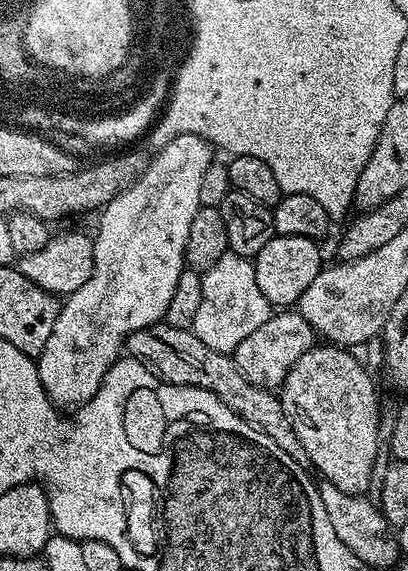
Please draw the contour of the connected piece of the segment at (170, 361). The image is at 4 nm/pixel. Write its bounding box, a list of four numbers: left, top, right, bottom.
[126,324,308,464]

